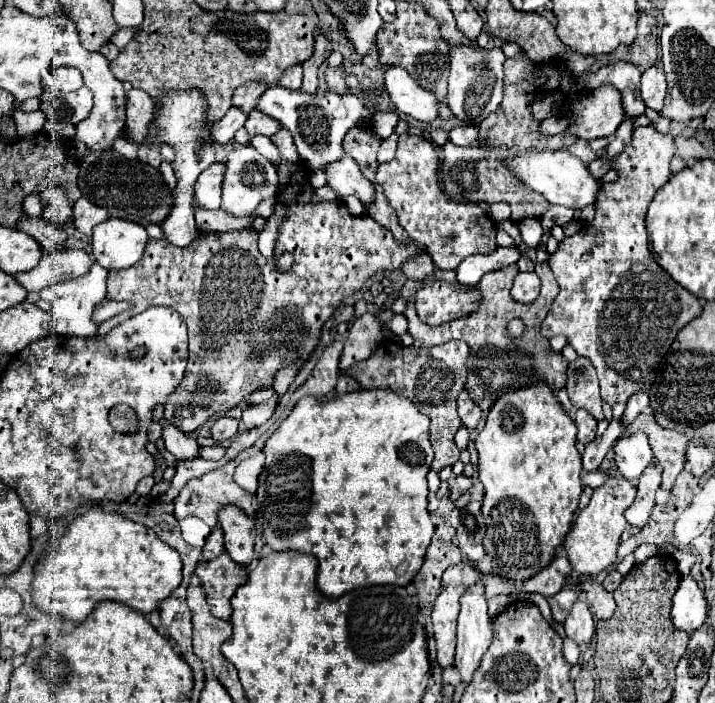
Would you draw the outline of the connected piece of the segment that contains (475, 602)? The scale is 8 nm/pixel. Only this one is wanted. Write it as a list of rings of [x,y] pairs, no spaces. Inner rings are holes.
[[[477,584],[465,592],[461,598],[461,612],[459,612],[459,624],[457,624],[457,654],[455,654],[455,668],[459,670],[461,682],[465,686],[471,684],[473,672],[479,668],[481,658],[485,656],[487,648],[491,644],[491,618],[487,614],[487,600],[483,598],[483,586]]]

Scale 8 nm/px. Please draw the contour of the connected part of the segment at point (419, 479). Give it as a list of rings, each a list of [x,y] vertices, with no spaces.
[[[377,388],[377,390],[357,390],[349,394],[339,394],[331,402],[319,402],[315,396],[303,396],[297,406],[291,410],[291,414],[281,422],[281,426],[271,434],[271,438],[265,442],[265,468],[259,476],[259,488],[257,488],[257,500],[259,500],[259,524],[263,528],[265,542],[271,550],[283,552],[283,550],[297,550],[313,554],[319,560],[319,574],[317,574],[317,588],[331,598],[339,598],[345,592],[351,592],[361,586],[369,584],[397,584],[405,586],[413,580],[417,570],[423,564],[425,550],[433,536],[433,524],[429,520],[427,510],[427,472],[431,470],[433,460],[433,448],[429,442],[429,418],[421,414],[411,400],[395,394],[389,388]]]

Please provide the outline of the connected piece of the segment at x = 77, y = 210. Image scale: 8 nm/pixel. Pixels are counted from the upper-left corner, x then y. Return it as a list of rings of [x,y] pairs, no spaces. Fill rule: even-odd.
[[[79,198],[73,206],[73,222],[75,222],[77,230],[83,234],[91,234],[91,230],[97,224],[105,222],[107,218],[109,218],[109,214],[105,212],[105,208],[97,208],[87,198]]]

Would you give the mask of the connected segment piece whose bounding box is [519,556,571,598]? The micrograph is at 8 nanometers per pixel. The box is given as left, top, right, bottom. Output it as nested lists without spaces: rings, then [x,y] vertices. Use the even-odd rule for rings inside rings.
[[[555,556],[543,570],[539,570],[533,578],[519,582],[521,584],[521,592],[531,594],[531,592],[539,592],[545,598],[557,594],[563,588],[565,576],[571,574],[571,566],[569,560],[565,556]]]

